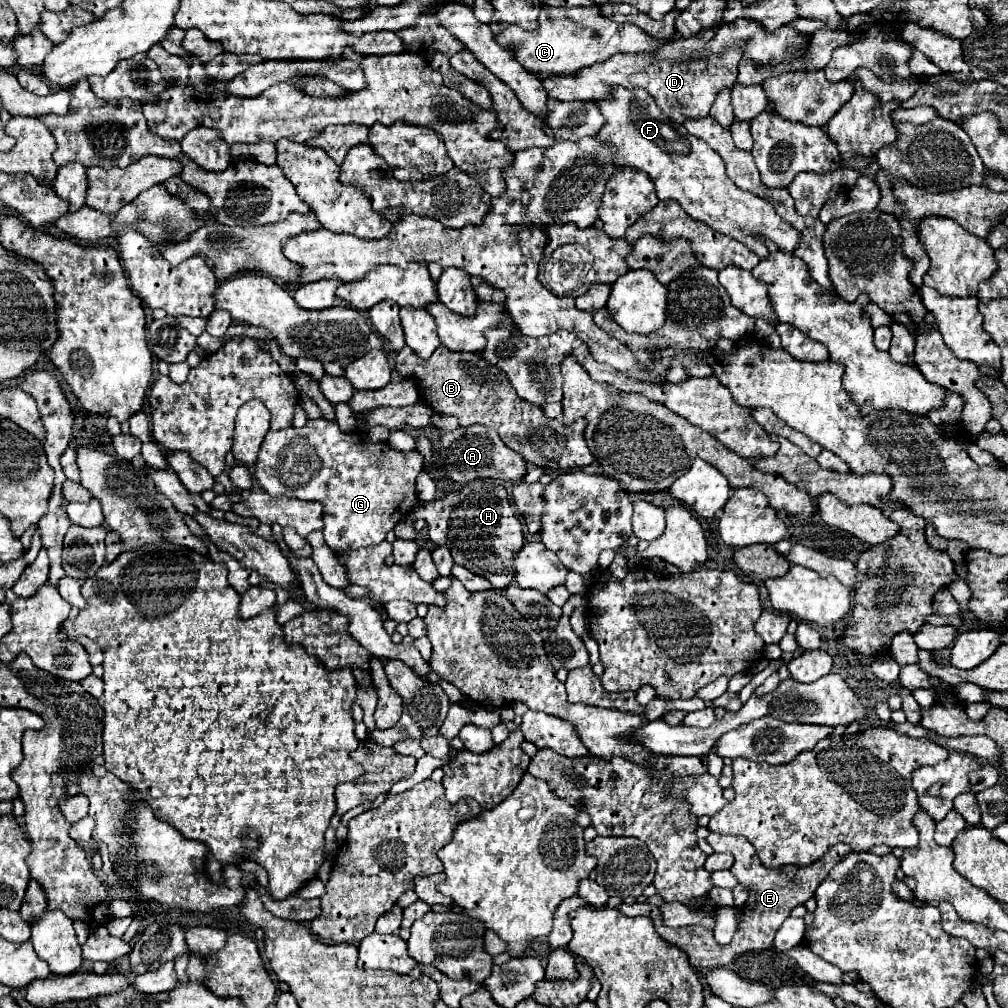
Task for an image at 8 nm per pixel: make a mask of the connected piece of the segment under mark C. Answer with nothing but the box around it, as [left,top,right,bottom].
[496,5,662,75]

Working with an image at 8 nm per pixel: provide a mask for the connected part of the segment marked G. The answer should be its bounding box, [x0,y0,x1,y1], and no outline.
[252,419,424,553]

